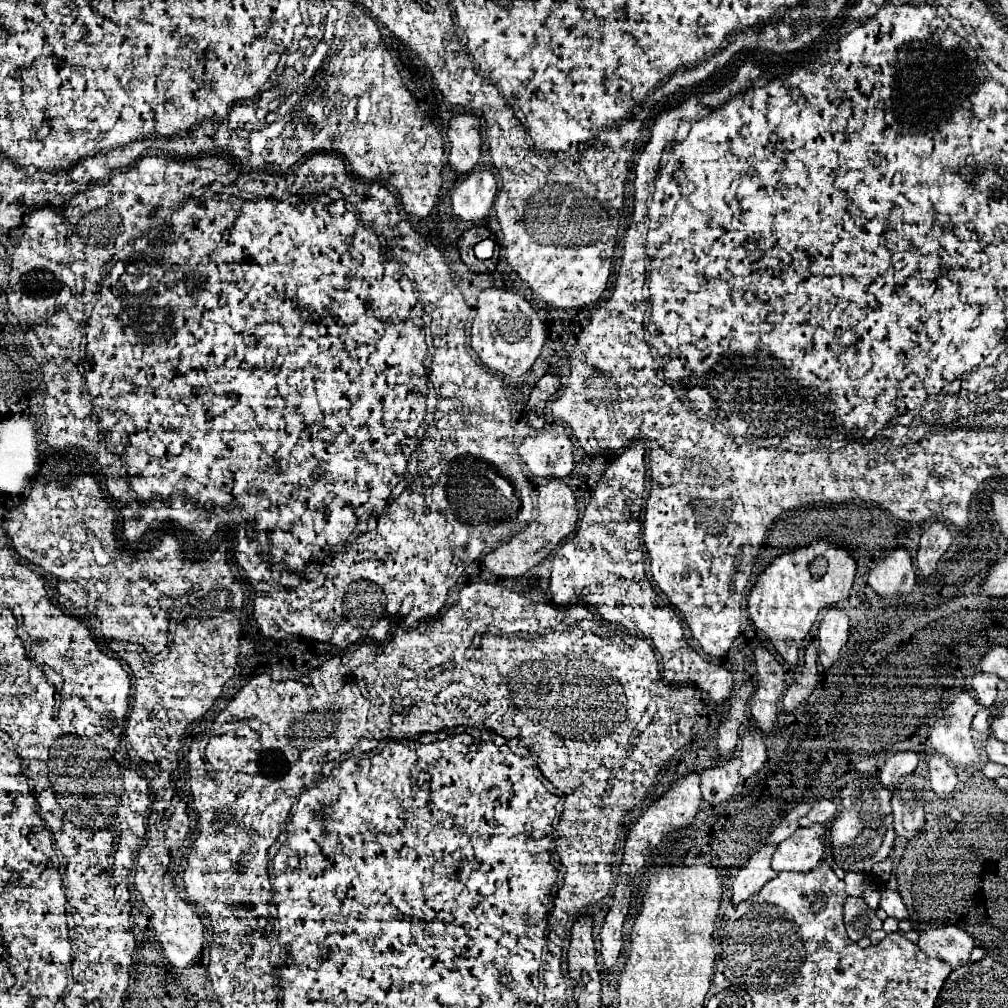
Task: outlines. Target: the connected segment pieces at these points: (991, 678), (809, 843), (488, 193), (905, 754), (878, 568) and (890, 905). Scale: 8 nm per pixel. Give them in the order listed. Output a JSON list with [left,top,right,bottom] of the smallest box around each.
[[972,674,998,706],[772,824,826,872],[452,170,496,220],[880,750,918,786],[868,548,916,594],[880,888,908,920]]

